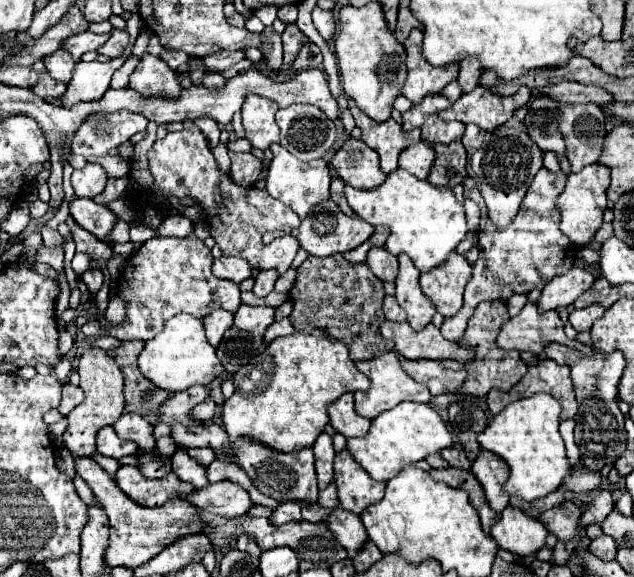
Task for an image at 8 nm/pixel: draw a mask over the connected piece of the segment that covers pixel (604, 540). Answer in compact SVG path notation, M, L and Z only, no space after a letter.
M600 535L598 539L590 541L588 549L598 557L598 559L604 559L604 561L612 561L616 557L616 543L612 537L606 537L606 535Z

